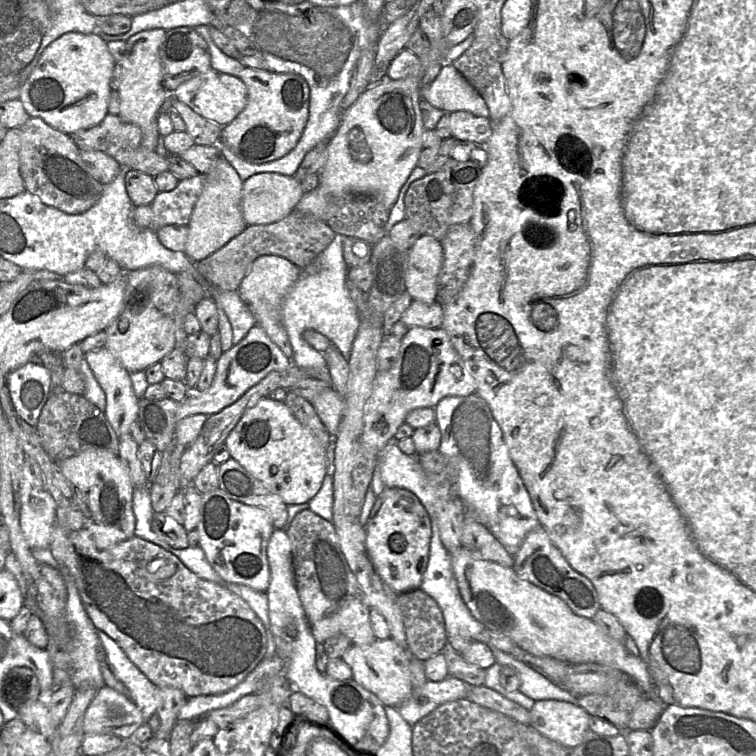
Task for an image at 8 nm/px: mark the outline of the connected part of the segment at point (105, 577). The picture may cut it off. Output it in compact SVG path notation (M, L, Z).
M82 528L68 533L69 546L64 566L67 567L77 587L84 609L98 630L110 636L125 652L129 659L159 688L174 688L187 697L198 695L217 695L227 692L241 683L265 657L267 651L267 632L259 617L240 596L219 584L202 579L188 569L171 552L136 535L118 542L107 549L99 549L89 530Z

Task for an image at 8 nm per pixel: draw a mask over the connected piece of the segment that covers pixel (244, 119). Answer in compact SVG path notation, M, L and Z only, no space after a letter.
M244 67L238 76L246 85L248 100L243 111L221 129L220 146L226 146L239 158L254 164L279 159L298 143L309 115L310 88L294 73L276 73Z

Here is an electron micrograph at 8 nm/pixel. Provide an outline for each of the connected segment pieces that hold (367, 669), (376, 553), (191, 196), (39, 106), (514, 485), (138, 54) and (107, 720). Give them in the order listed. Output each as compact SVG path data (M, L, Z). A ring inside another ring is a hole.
M376 639L367 646L351 645L341 658L351 668L352 679L373 693L384 706L397 707L412 695L411 655L393 639Z
M385 488L366 525L367 554L380 578L397 594L419 589L430 556L432 524L420 499L403 488Z
M199 173L191 178L180 180L171 191L158 191L151 204L153 221L150 228L156 232L165 225L188 226L204 186L204 176Z
M66 33L44 50L37 65L23 83L19 99L30 117L41 118L46 124L65 134L71 135L78 130L91 128L108 114L112 90L110 80L116 63L108 50L107 42L99 33Z
M476 393L449 396L437 404L435 412L442 434L439 451L454 466L457 493L473 509L479 522L514 557L525 537L541 525L487 402Z
M155 28L136 33L126 40L126 50L118 63L122 67L122 81L118 89L120 95L119 116L137 125L142 132L141 146L148 151L155 151L161 137L157 117L161 106L172 94L163 86L163 68L160 59L160 47L164 41L166 30Z
M105 685L85 711L83 732L84 735L111 733L128 739L147 720L131 699Z

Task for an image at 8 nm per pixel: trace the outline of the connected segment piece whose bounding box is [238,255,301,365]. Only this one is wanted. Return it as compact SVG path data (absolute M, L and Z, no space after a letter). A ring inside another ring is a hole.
M262 255L251 264L238 288L238 293L253 313L256 324L265 330L269 338L292 361L292 365L293 348L282 322L281 309L286 296L300 277L301 269L288 259L278 255Z

